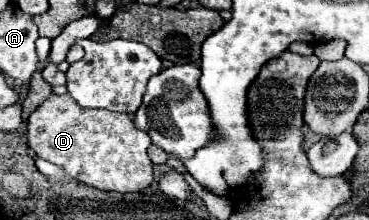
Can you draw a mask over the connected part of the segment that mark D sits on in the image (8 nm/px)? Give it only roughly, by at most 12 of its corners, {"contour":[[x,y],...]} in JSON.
{"contour":[[51,94],[29,146],[107,192],[153,184],[149,134],[129,114]]}

